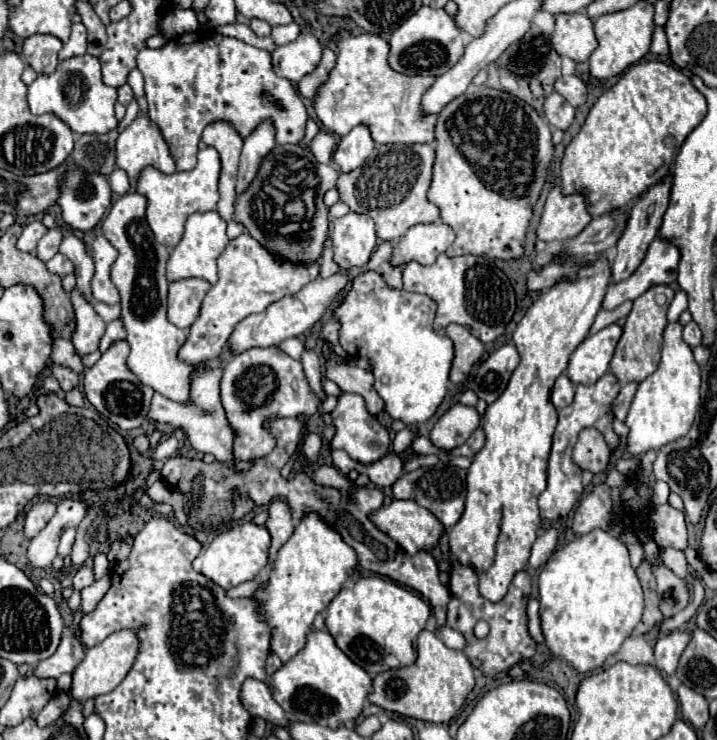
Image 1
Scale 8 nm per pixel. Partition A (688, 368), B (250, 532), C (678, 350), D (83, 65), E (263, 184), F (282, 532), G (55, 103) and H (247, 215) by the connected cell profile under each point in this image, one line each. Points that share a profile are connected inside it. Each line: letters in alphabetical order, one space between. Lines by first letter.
A C
B
D G
E H
F

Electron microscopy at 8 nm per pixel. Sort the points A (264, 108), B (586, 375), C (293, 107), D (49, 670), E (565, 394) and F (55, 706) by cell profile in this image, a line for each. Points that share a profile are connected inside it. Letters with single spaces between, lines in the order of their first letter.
A C
B
D
E
F

